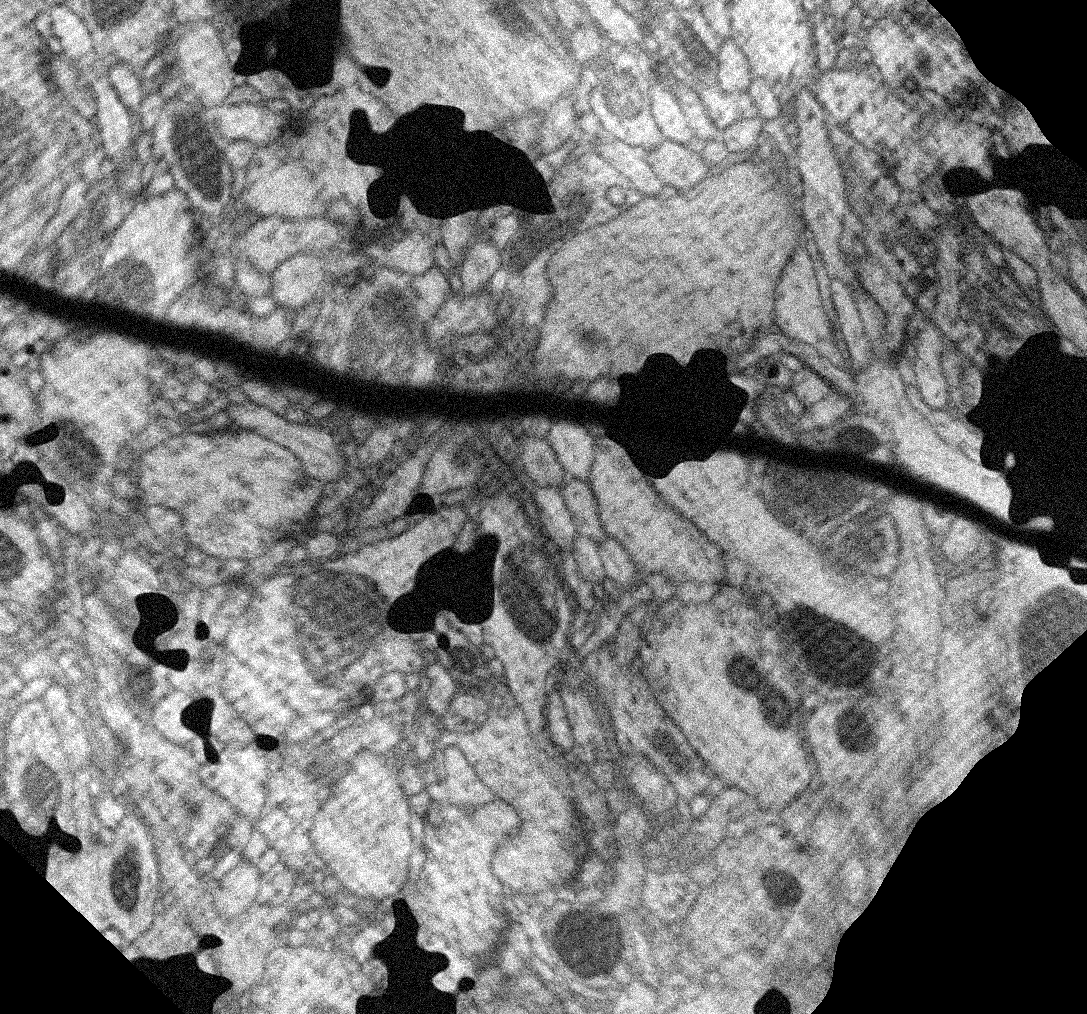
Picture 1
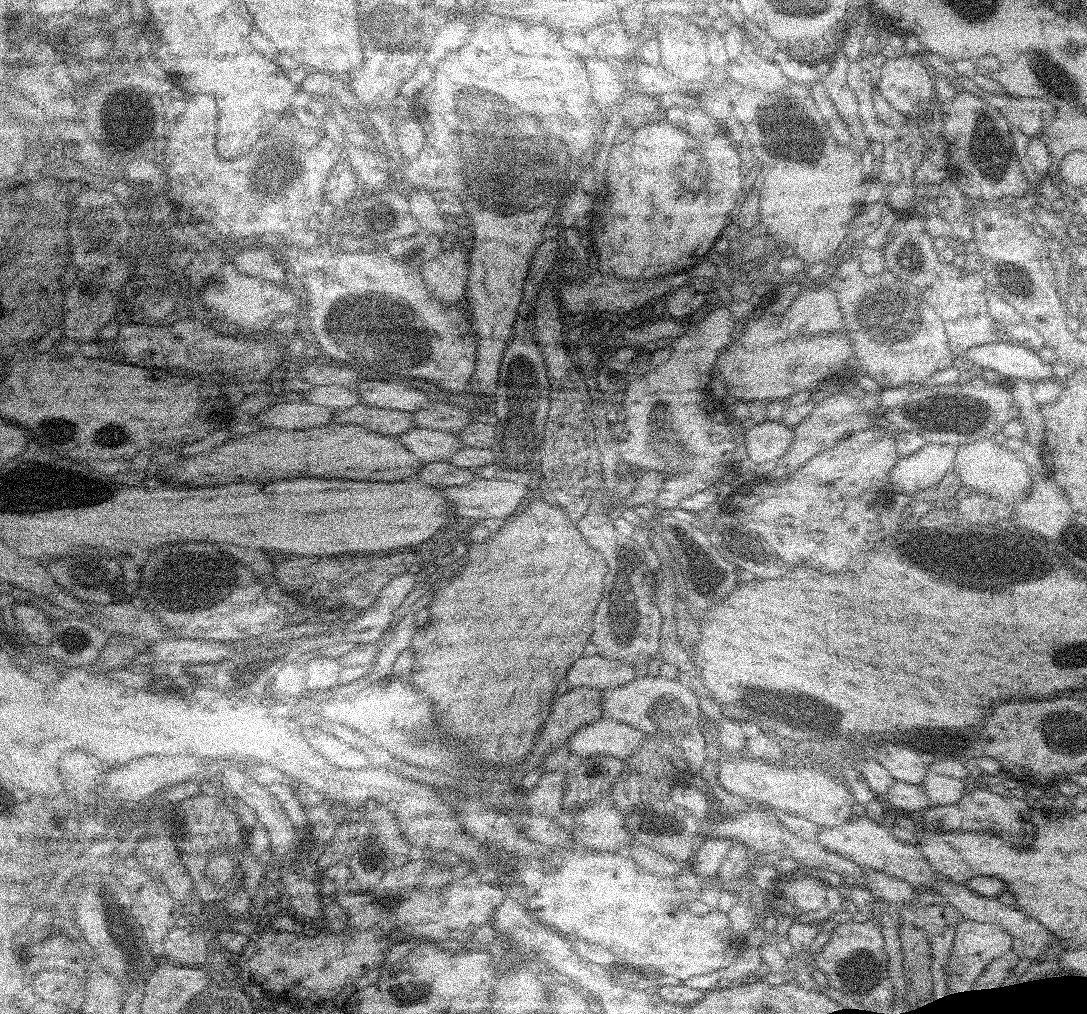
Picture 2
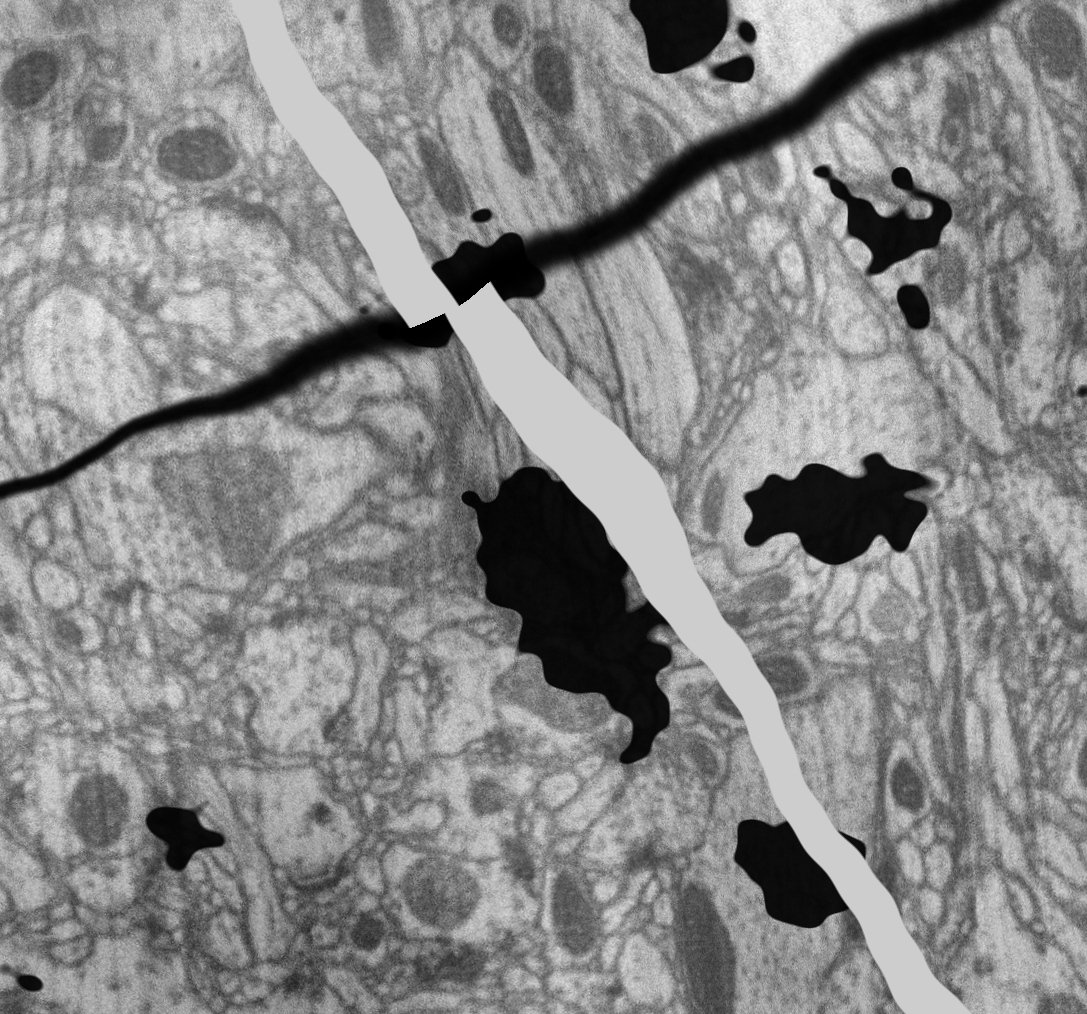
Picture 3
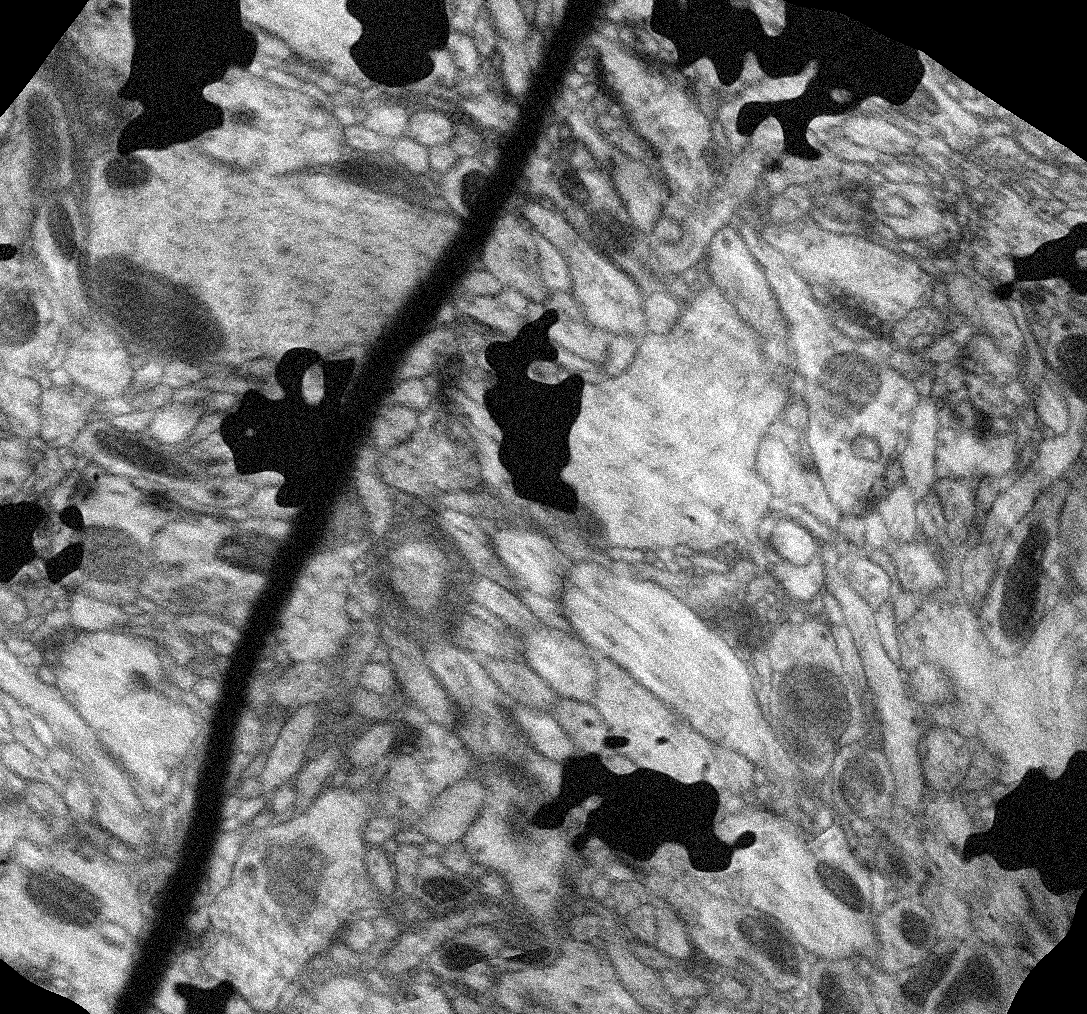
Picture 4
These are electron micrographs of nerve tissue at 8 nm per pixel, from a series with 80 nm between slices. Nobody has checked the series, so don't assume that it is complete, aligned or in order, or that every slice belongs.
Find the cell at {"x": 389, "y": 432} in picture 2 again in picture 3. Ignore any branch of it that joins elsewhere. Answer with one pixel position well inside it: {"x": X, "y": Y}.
{"x": 551, "y": 346}

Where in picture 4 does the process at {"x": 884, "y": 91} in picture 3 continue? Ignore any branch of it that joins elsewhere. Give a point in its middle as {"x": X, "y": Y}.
{"x": 958, "y": 498}

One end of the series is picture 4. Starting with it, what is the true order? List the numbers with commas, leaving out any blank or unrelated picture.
4, 3, 1, 2

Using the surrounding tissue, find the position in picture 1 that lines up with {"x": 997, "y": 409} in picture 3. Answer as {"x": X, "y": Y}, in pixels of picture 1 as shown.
{"x": 823, "y": 115}

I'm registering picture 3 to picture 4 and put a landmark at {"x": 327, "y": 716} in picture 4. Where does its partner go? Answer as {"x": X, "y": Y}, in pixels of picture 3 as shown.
{"x": 388, "y": 579}

